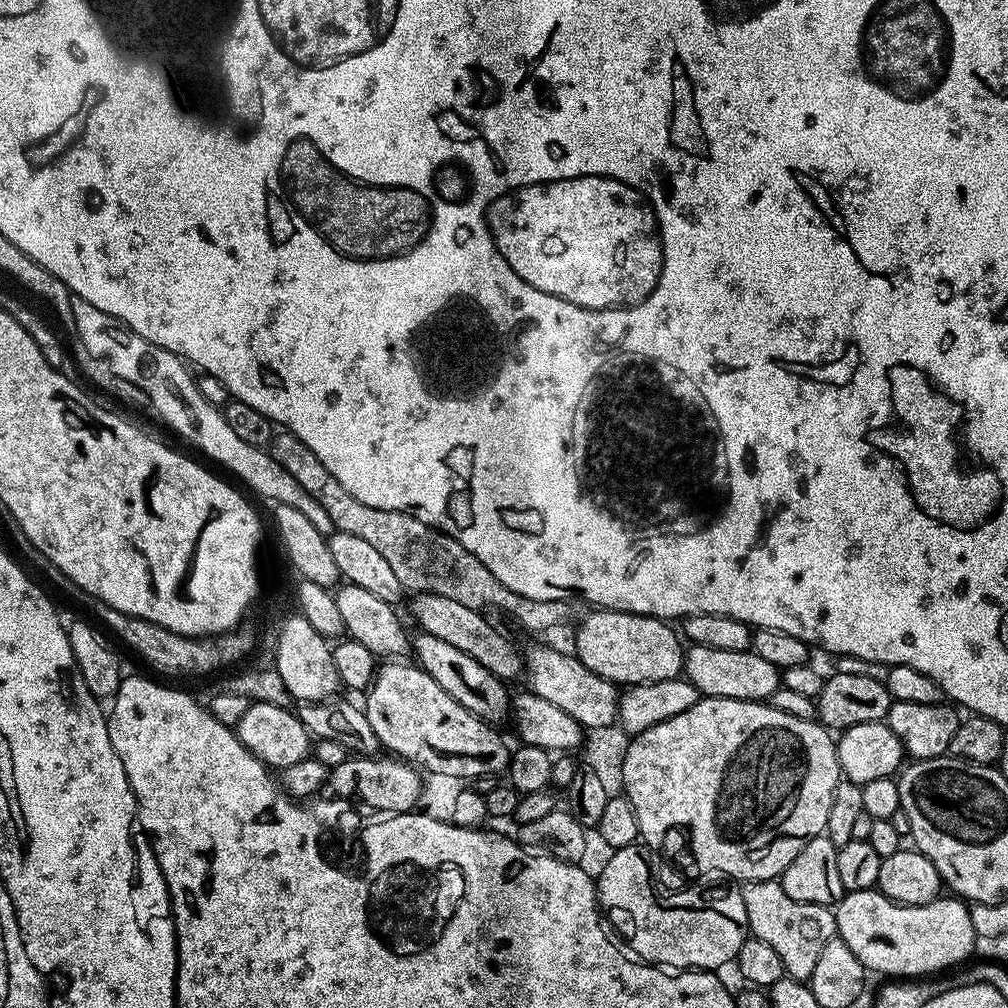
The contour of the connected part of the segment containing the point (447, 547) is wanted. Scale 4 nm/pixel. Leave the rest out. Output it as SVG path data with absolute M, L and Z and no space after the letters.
M281 431L273 435L270 455L276 459L295 480L330 514L333 529L337 532L355 534L370 546L376 547L386 557L388 565L394 569L398 582L409 593L425 592L426 594L442 594L442 598L454 598L454 602L462 602L462 606L483 613L486 608L497 608L500 612L509 612L528 632L548 632L568 620L567 600L531 600L525 596L514 594L462 542L450 538L444 532L431 528L426 522L418 522L405 512L394 510L378 510L374 506L366 506L366 502L358 502L350 490L342 487L342 482L314 458L314 450L310 450L292 432Z

